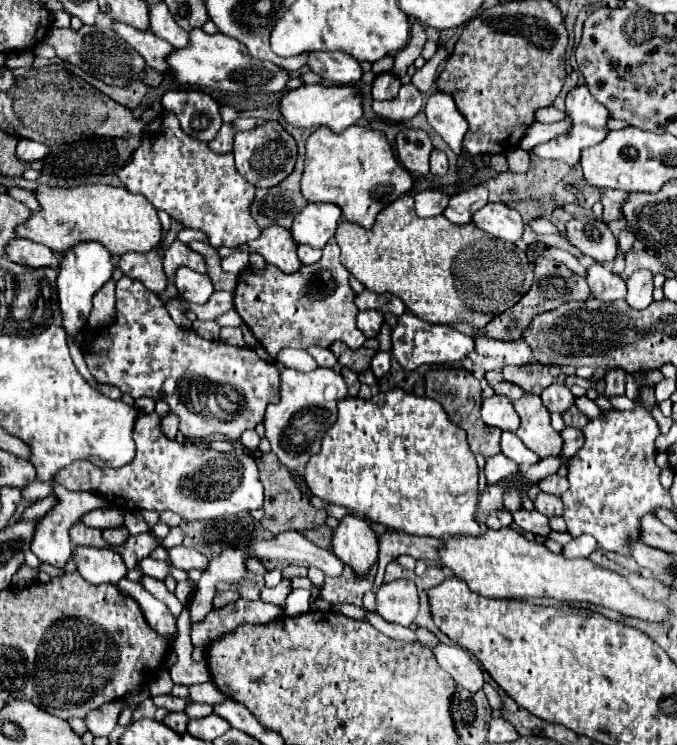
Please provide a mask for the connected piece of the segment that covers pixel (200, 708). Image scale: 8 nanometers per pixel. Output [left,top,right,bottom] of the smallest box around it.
[184,704,212,718]

